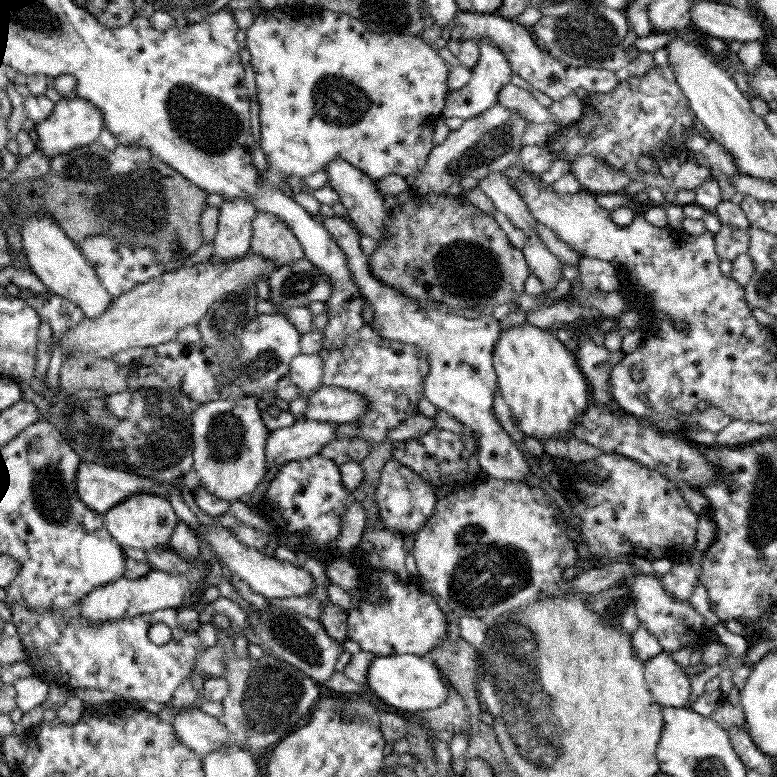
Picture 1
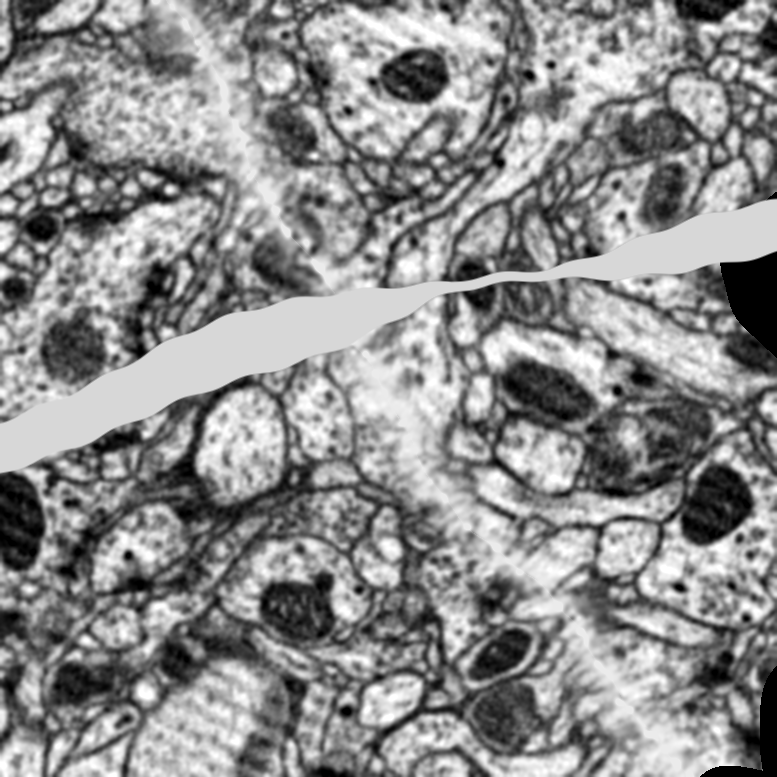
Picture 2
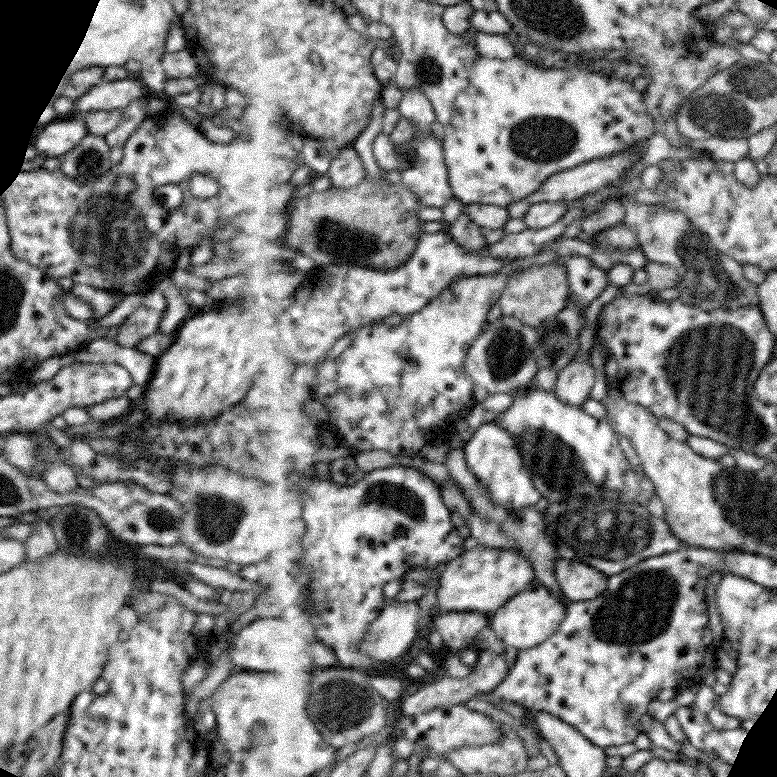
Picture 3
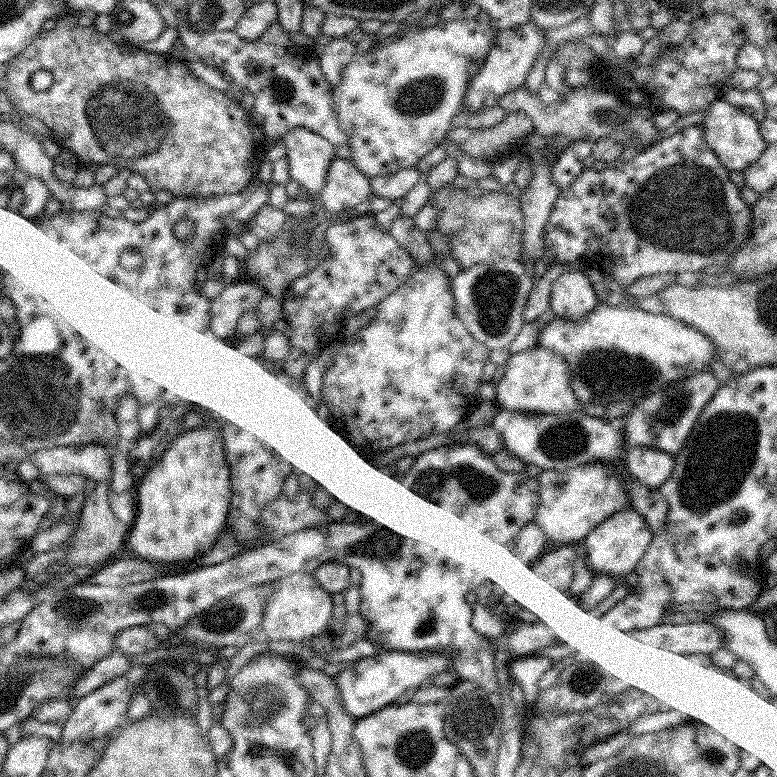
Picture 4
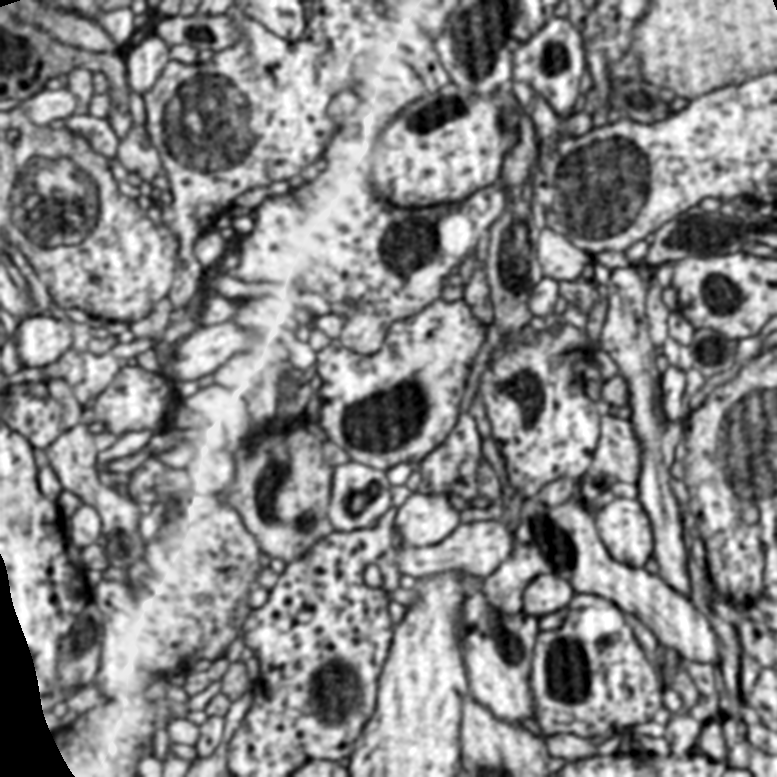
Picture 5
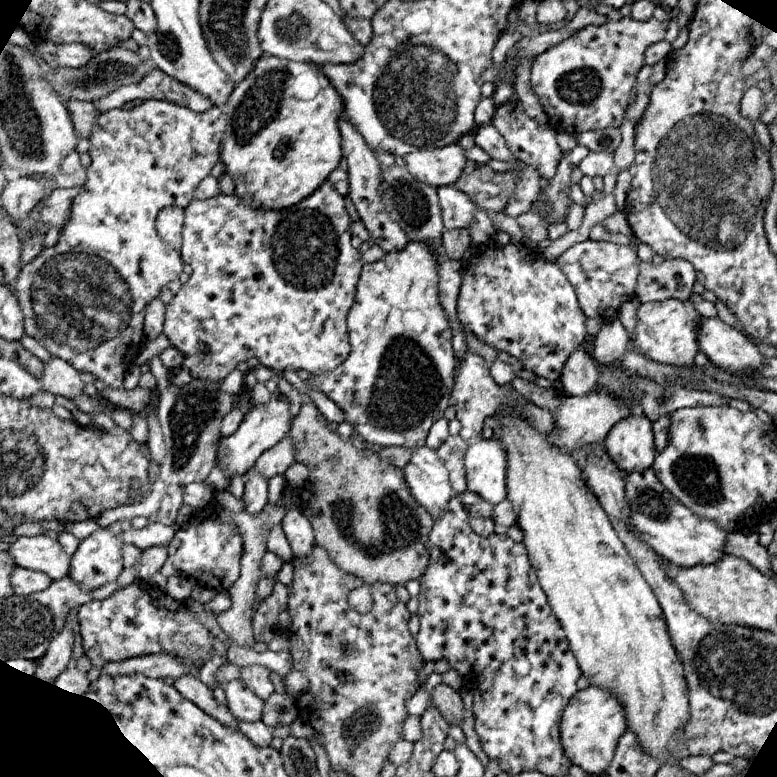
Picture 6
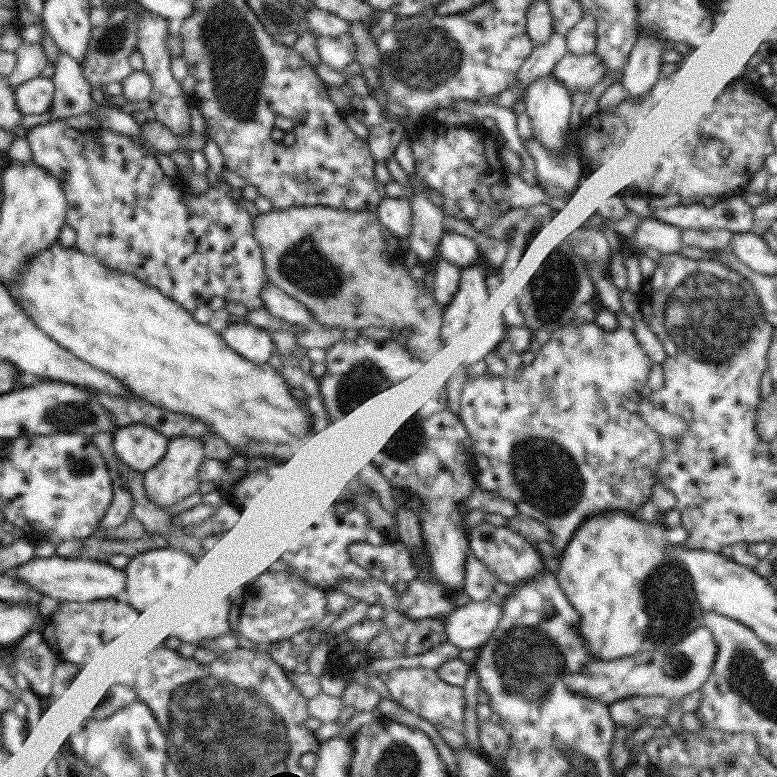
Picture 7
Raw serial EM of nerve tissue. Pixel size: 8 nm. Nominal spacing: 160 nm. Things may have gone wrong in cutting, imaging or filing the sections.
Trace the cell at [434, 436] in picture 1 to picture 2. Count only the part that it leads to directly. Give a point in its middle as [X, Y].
[339, 517]

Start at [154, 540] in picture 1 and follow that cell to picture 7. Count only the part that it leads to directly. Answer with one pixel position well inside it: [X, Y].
[165, 583]

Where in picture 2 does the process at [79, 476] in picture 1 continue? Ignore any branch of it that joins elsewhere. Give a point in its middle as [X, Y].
[579, 507]

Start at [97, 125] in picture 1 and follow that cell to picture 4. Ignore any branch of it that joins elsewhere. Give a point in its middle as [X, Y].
[733, 136]

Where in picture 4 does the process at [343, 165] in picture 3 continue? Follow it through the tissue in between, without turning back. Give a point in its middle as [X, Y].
[268, 223]

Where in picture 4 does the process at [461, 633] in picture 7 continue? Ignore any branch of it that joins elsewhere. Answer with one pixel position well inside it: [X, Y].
[298, 610]

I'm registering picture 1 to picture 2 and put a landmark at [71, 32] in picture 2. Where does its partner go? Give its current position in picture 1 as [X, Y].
[708, 37]

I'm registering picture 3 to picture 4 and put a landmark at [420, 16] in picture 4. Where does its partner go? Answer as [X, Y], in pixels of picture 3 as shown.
[572, 65]

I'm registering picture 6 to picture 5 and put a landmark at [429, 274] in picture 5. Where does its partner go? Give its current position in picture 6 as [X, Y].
[344, 264]

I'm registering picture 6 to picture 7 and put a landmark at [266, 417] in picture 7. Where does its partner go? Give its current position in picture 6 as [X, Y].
[499, 400]

